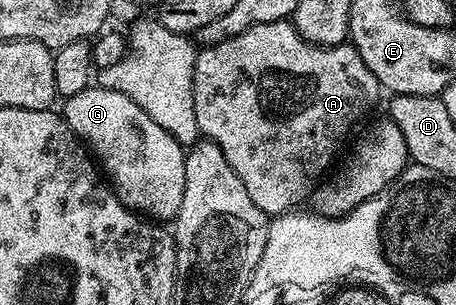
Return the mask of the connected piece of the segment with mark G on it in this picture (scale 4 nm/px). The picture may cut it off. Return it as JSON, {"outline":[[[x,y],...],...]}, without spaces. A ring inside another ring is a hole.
{"outline":[[[90,87],[79,91],[79,95],[64,98],[63,105],[65,121],[95,154],[117,198],[128,209],[154,222],[172,222],[183,203],[186,155],[183,145],[181,149],[180,143],[169,134],[172,132],[155,123],[139,103],[118,89]]]}

